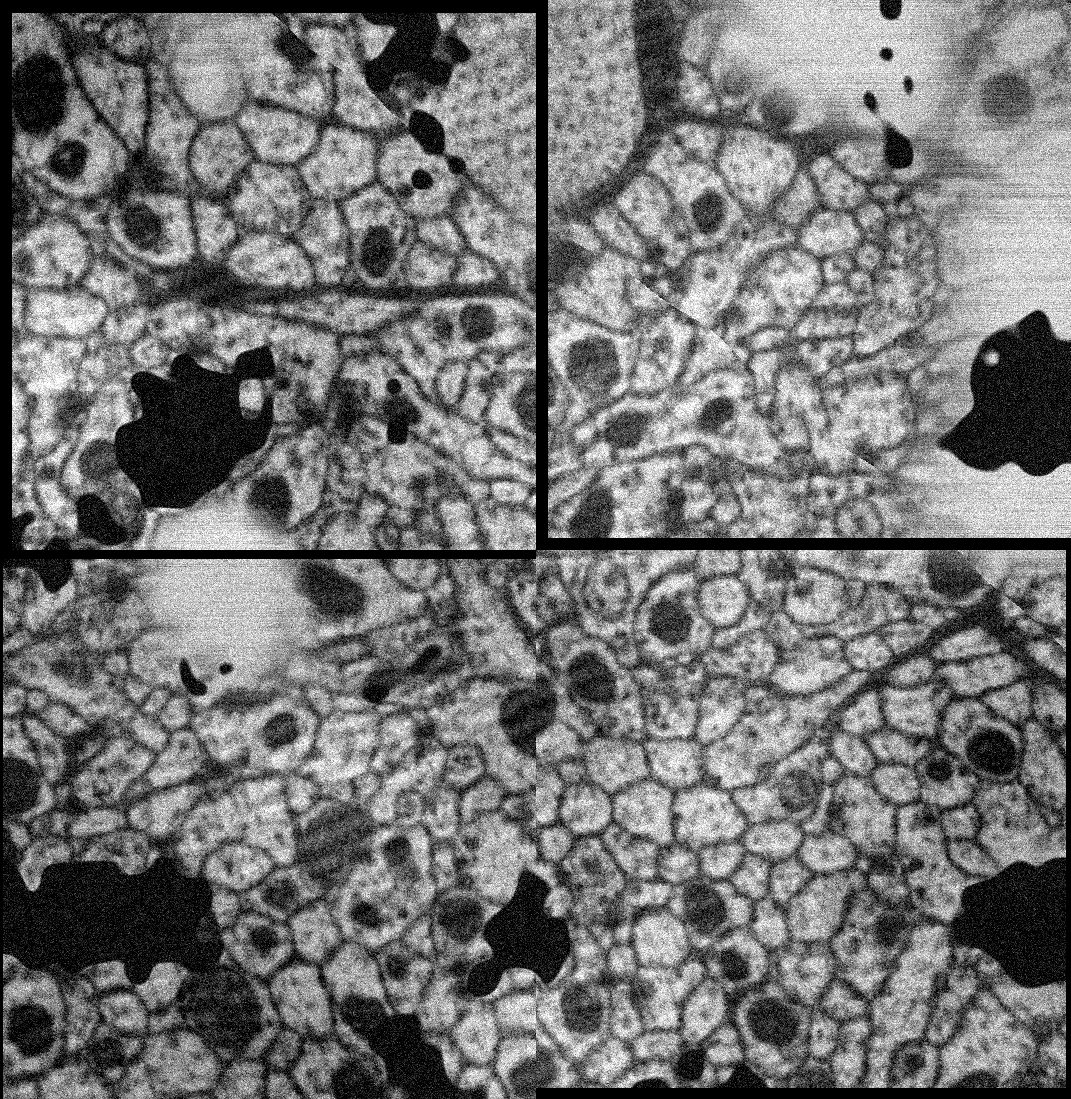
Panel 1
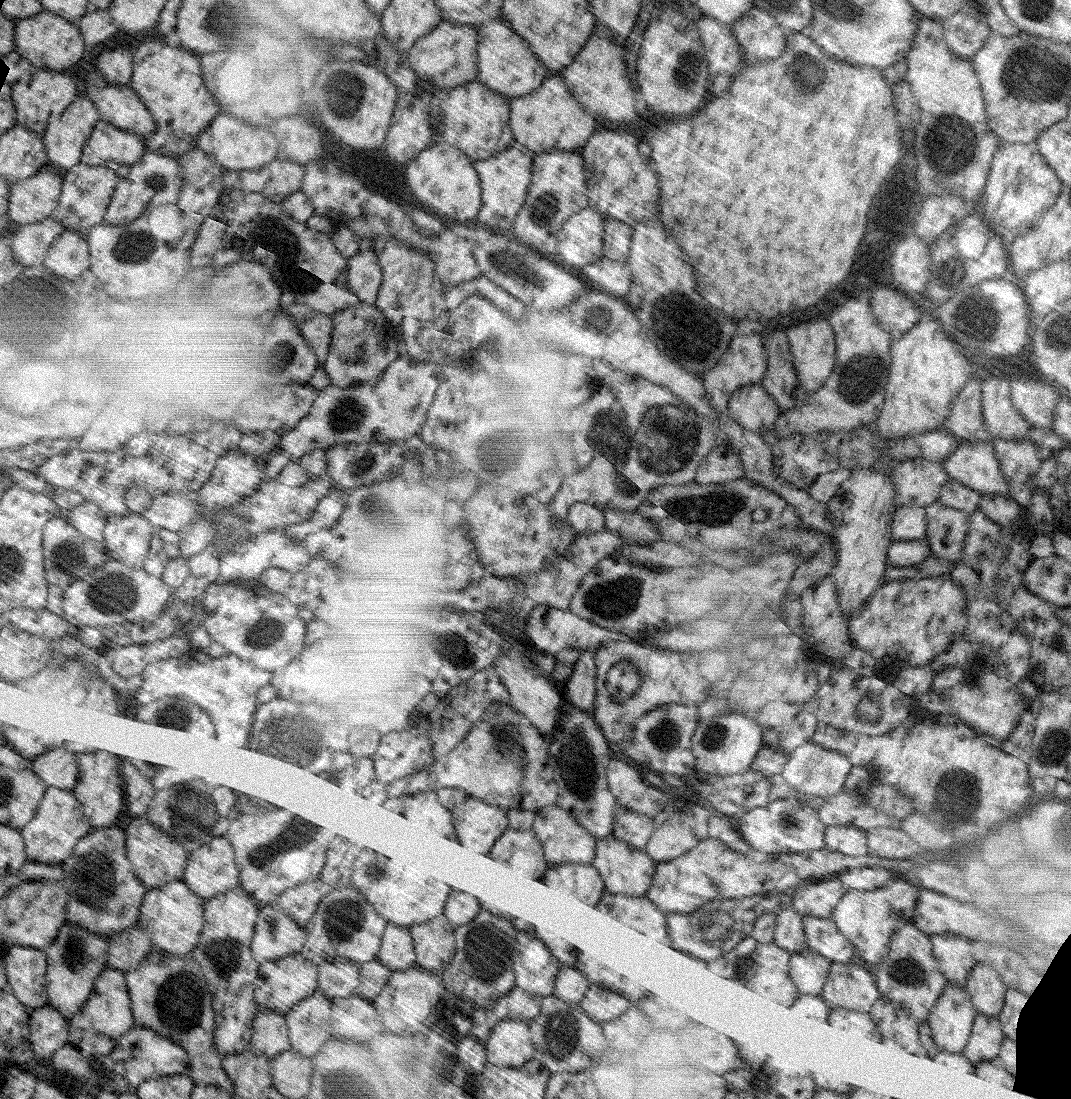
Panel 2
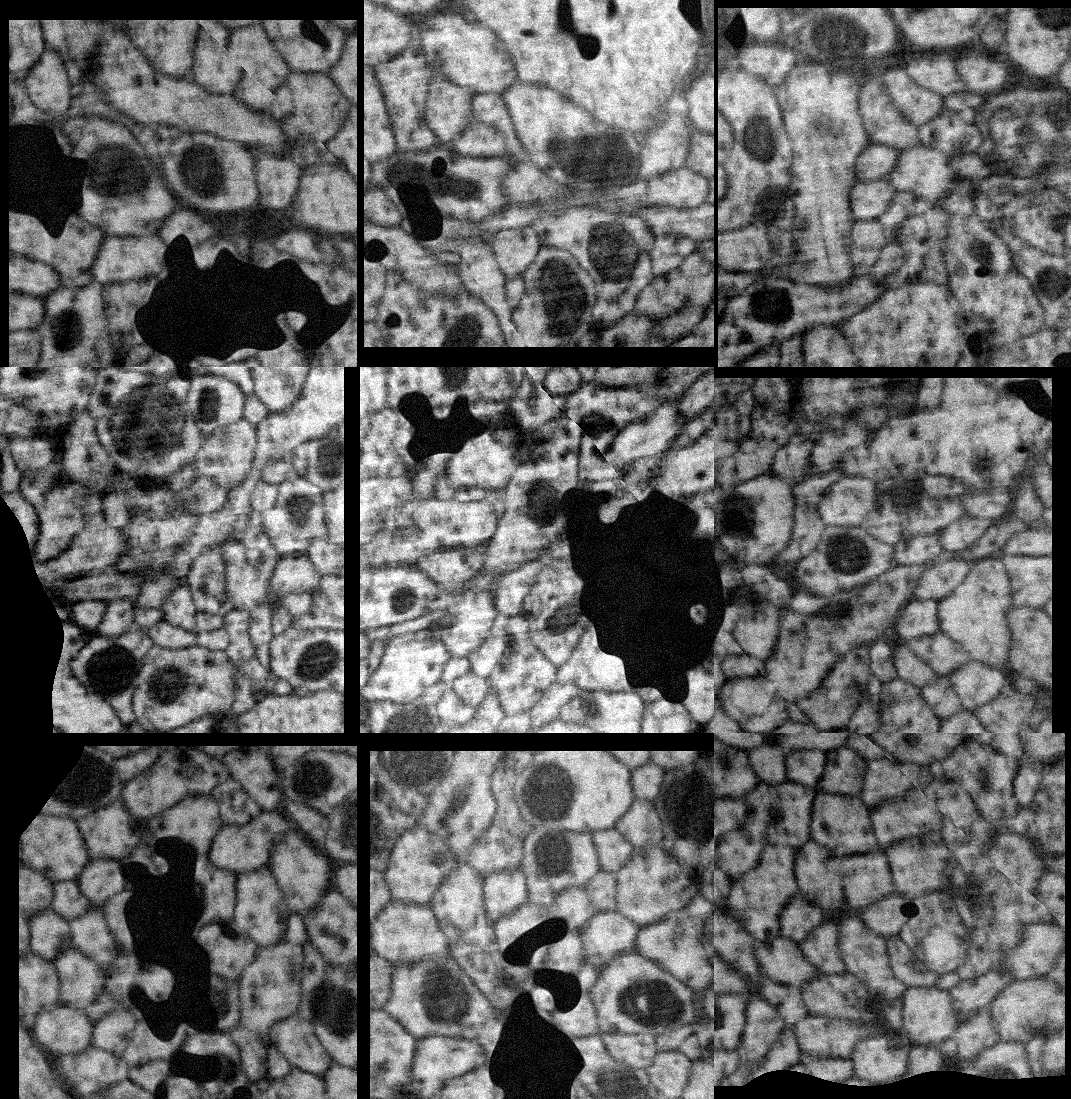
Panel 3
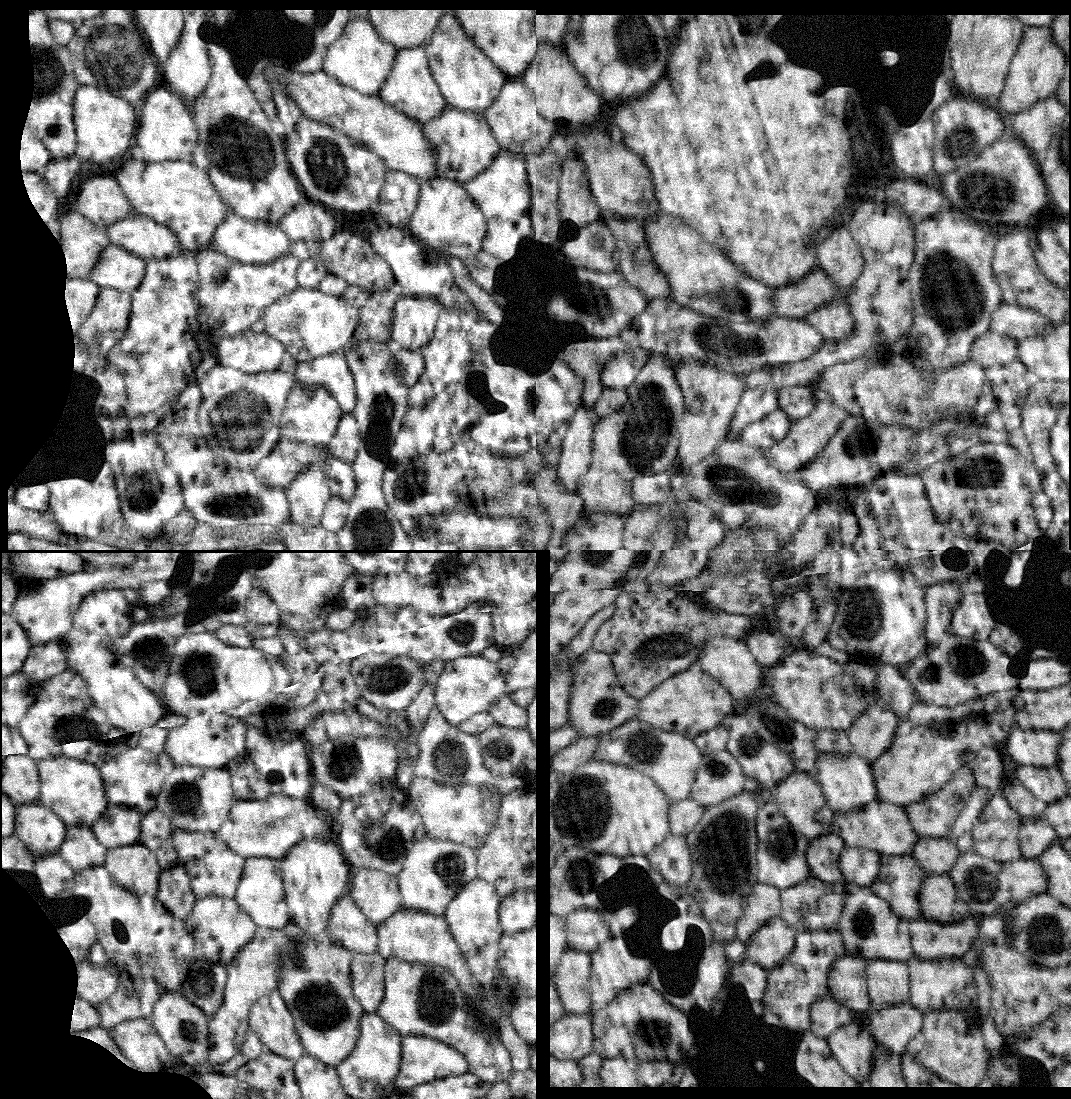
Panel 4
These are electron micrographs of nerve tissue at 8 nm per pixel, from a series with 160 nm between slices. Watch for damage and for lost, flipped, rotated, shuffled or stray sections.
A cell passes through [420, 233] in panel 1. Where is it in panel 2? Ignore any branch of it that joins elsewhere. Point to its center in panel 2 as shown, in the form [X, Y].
[617, 236]

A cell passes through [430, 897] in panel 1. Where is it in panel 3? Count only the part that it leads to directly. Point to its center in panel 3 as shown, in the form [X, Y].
[462, 809]

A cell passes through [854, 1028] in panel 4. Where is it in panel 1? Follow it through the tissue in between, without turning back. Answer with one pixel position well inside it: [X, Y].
[725, 1046]

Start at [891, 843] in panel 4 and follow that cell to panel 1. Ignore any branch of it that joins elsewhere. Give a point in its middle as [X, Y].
[702, 816]

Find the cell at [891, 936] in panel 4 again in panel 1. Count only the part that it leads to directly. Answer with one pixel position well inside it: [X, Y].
[770, 926]

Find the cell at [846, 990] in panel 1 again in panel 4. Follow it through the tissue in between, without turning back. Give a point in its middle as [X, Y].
[895, 1026]

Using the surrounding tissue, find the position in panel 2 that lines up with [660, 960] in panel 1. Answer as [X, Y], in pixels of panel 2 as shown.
[499, 1063]

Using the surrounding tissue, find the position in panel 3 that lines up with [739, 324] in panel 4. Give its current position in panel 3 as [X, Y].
[632, 183]

